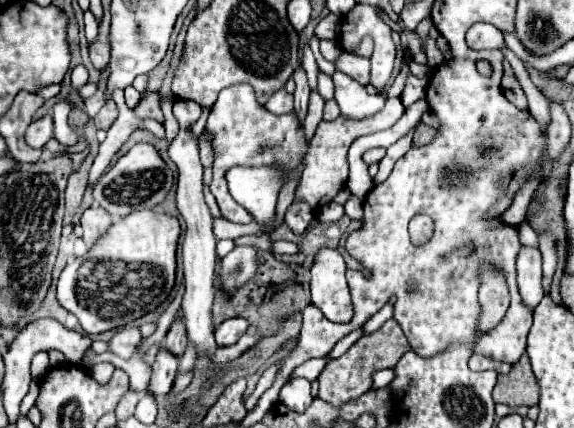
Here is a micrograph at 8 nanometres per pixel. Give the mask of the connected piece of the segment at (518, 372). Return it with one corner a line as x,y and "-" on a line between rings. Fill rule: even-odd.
524,356
512,364
512,370
506,376
498,376
494,388
494,402
508,404
510,408
518,406
536,406
538,404
538,382
530,370
530,360

